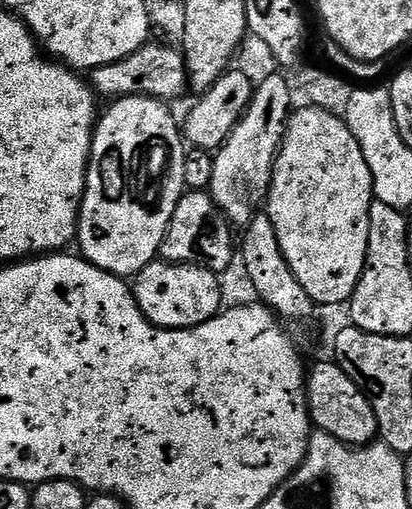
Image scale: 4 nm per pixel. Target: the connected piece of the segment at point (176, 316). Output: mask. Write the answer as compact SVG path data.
M160 258L151 261L132 281L139 310L157 328L194 328L222 311L218 273L200 264L170 264Z

